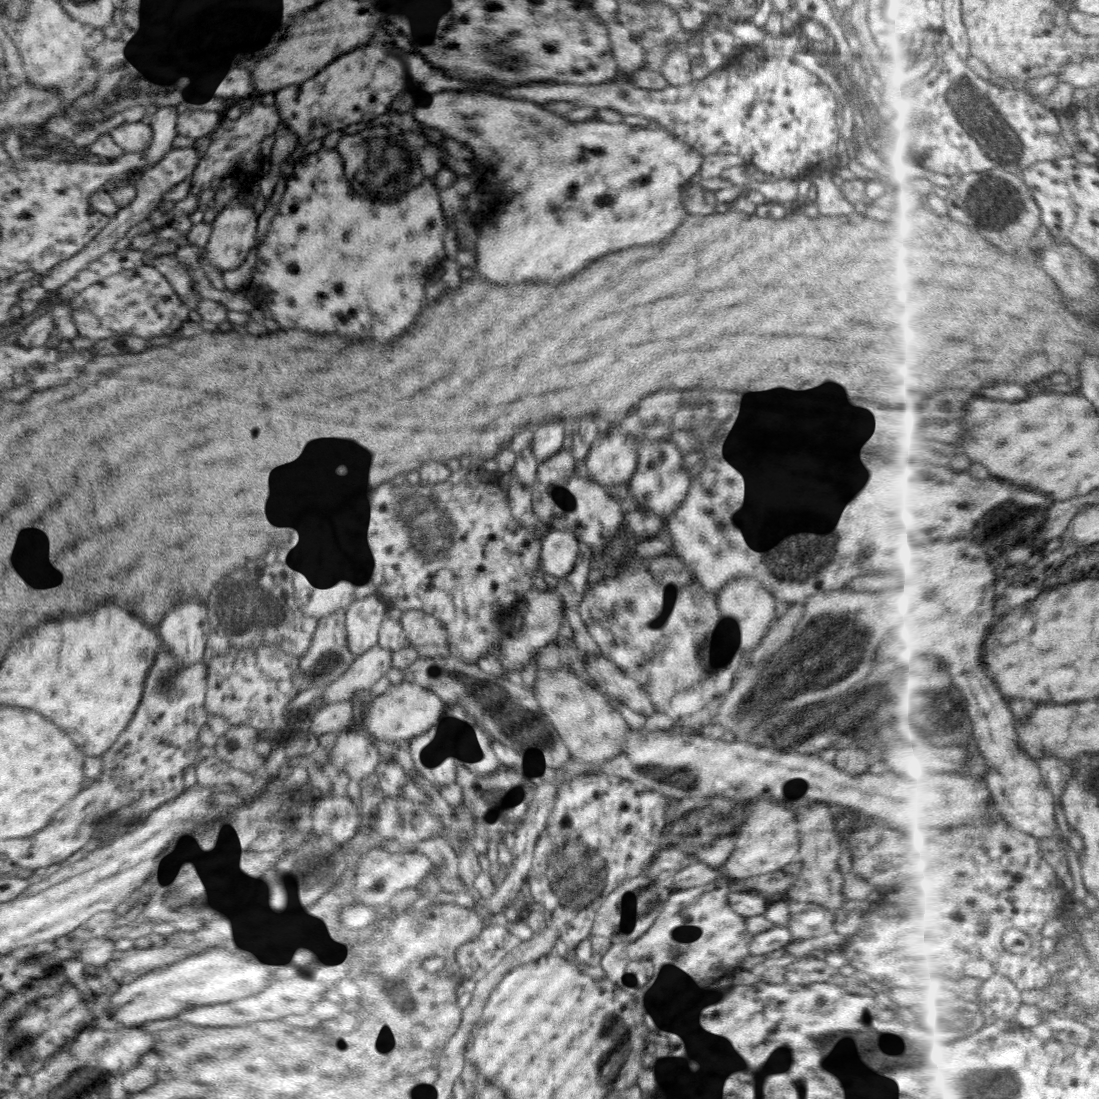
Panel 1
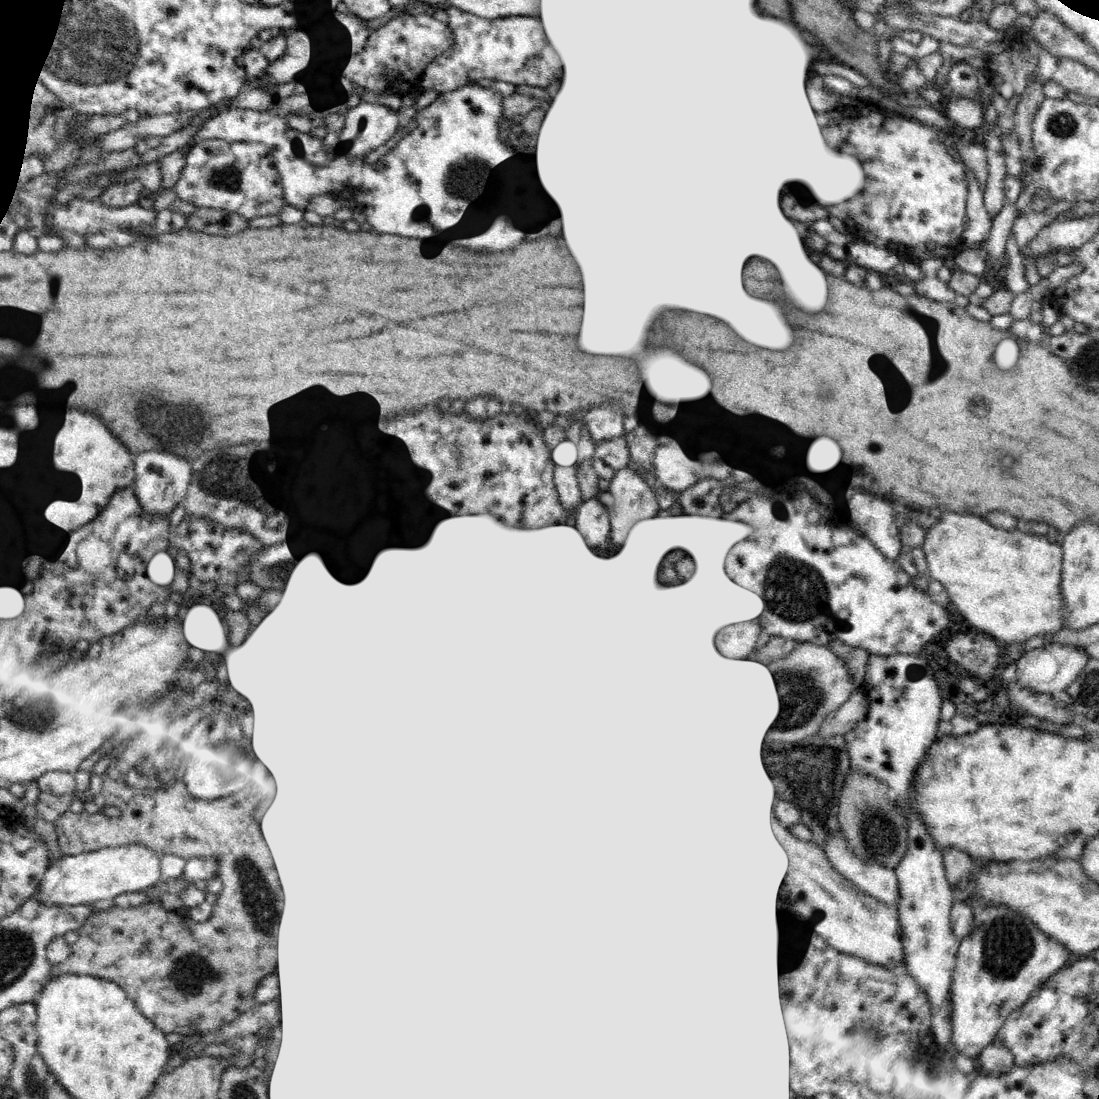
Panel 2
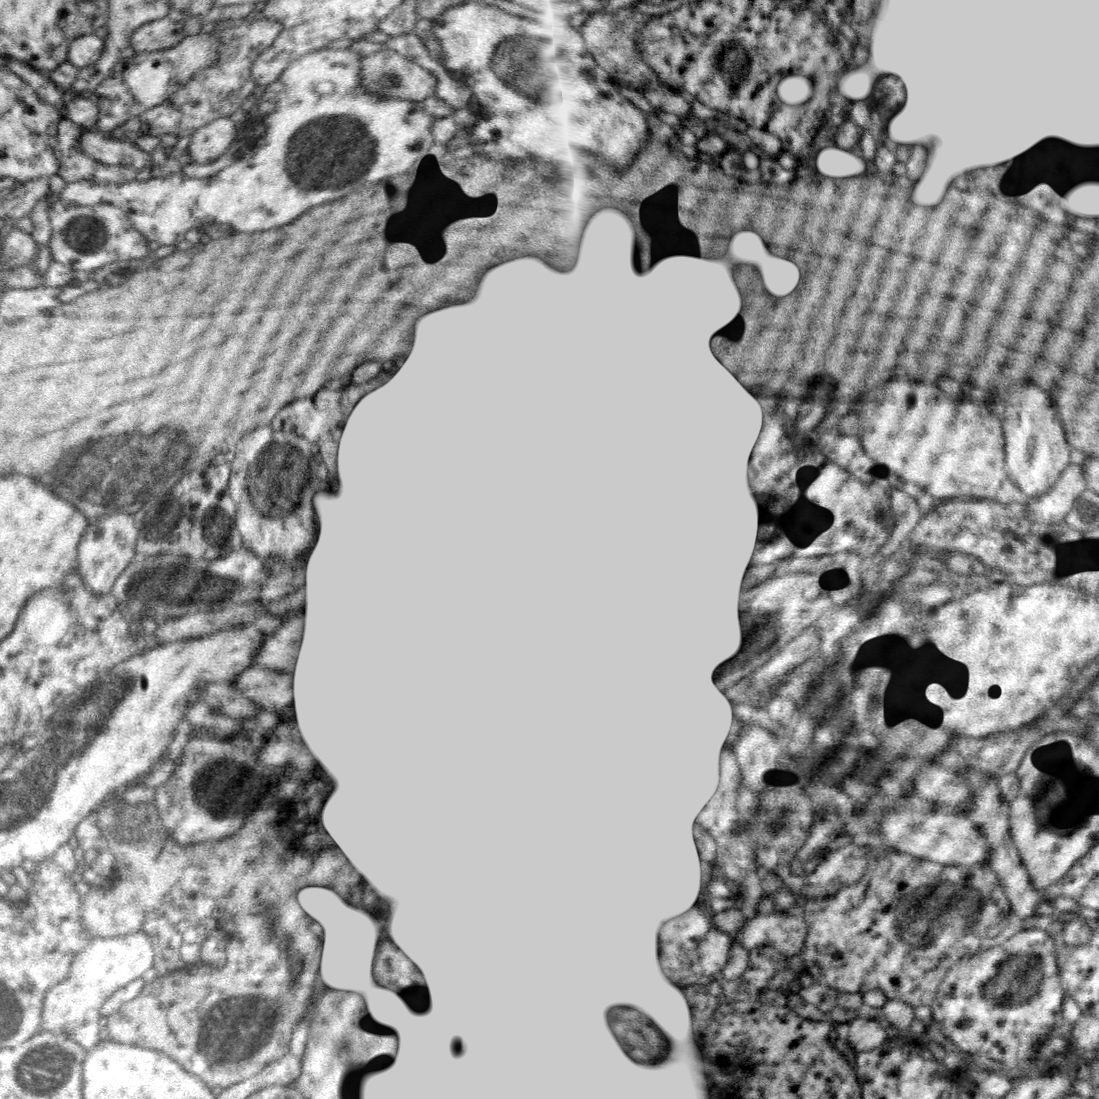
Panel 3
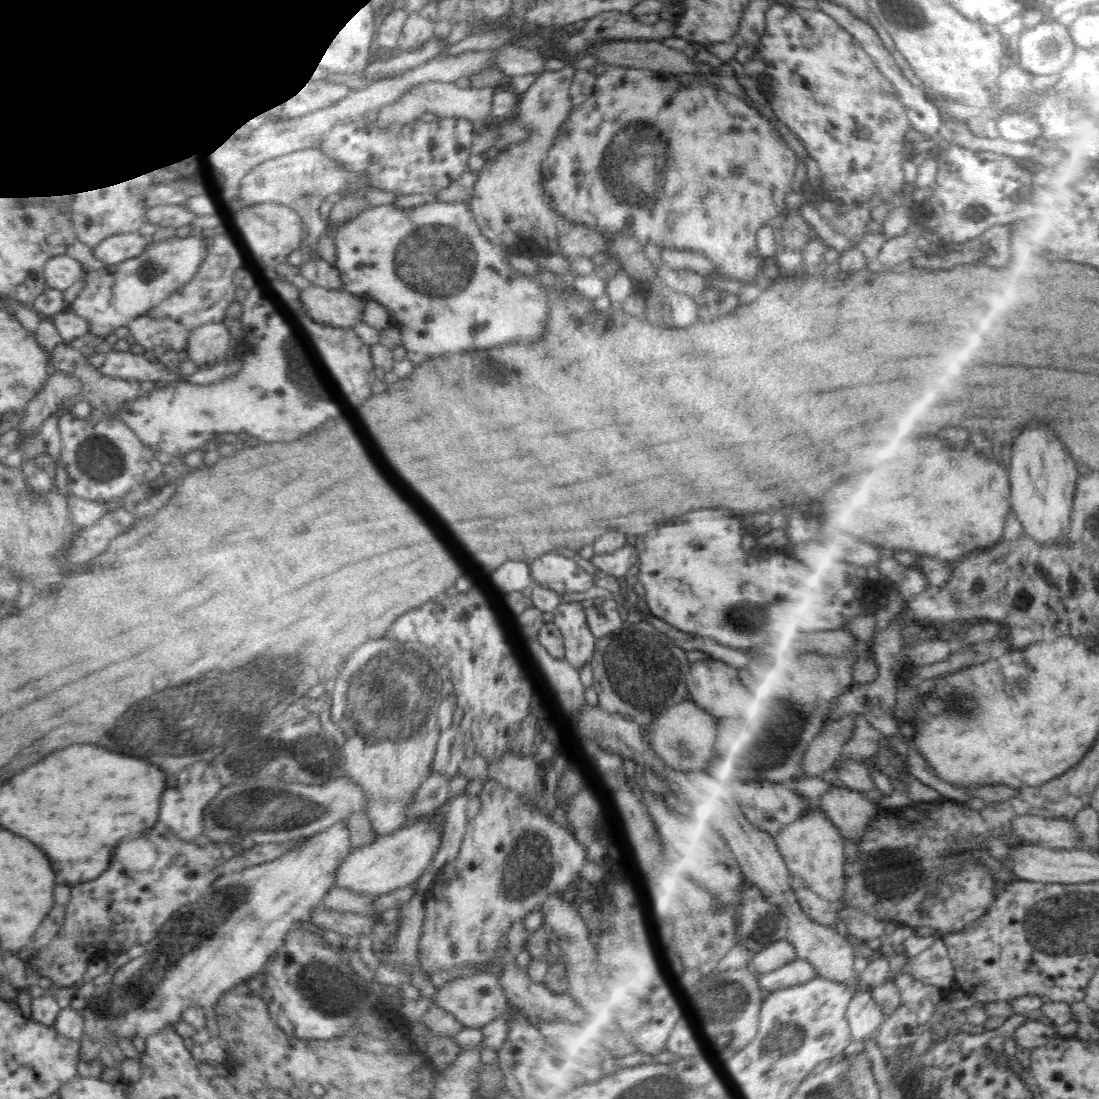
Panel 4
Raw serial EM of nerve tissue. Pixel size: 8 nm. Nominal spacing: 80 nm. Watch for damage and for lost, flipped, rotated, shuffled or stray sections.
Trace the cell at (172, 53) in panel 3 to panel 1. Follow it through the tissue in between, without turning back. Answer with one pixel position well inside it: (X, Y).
(179, 163)

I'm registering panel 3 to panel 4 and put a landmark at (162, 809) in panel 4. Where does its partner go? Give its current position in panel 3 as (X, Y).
(79, 566)

